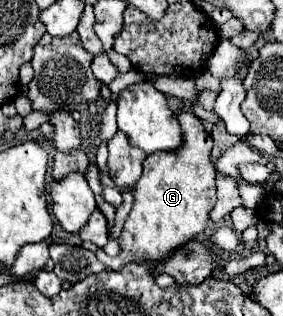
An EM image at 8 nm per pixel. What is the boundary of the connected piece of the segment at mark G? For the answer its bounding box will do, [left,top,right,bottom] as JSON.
[96,110,215,270]

